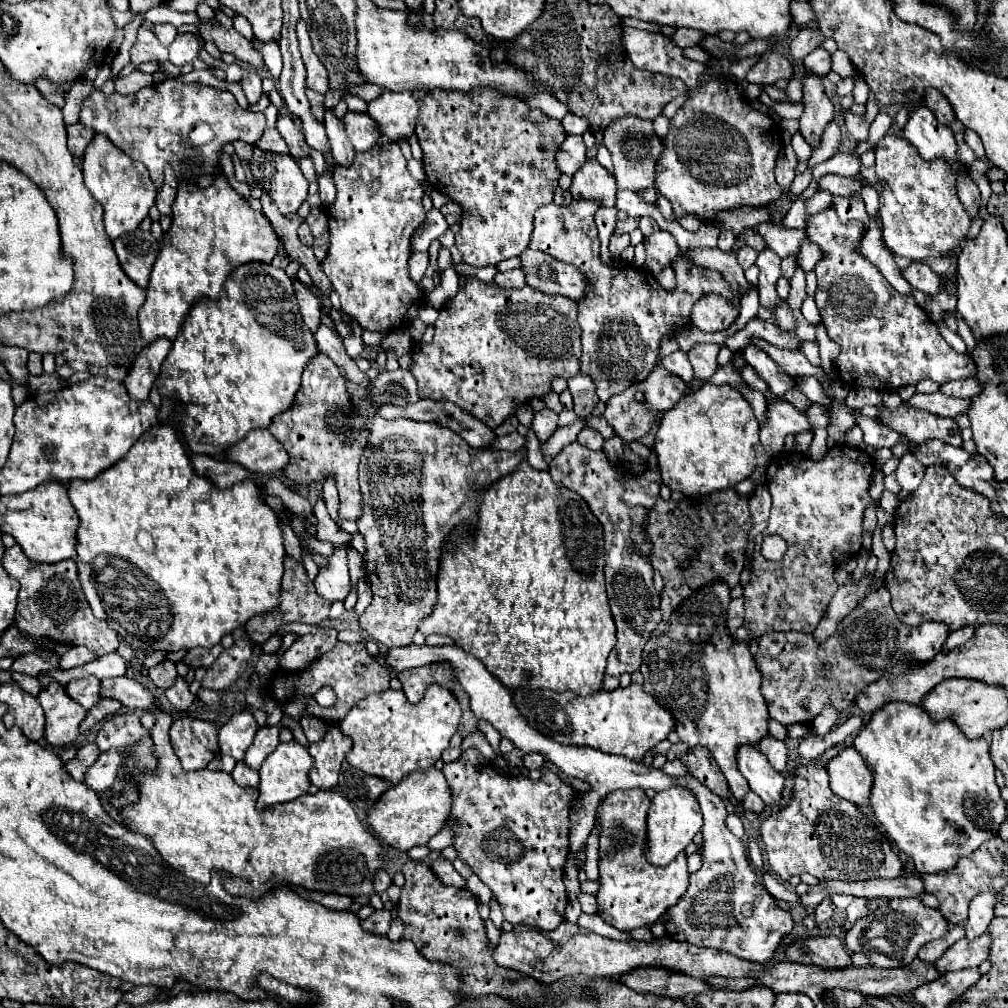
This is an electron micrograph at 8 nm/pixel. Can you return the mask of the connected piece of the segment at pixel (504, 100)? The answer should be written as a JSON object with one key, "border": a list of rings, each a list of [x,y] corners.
{"border":[[[476,87],[470,93],[432,89],[420,101],[416,135],[424,155],[422,163],[428,183],[462,205],[464,221],[456,233],[456,247],[462,253],[464,263],[486,267],[518,257],[530,243],[536,209],[550,203],[554,189],[558,187],[560,171],[554,163],[554,151],[566,137],[562,125],[540,109],[530,109],[522,99],[512,99],[494,89]]]}

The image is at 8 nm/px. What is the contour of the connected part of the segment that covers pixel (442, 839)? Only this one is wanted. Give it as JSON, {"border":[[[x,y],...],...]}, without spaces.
{"border":[[[446,825],[446,827],[442,827],[442,831],[440,833],[436,833],[430,841],[428,841],[428,849],[430,851],[442,851],[444,847],[448,847],[448,845],[452,845],[452,827],[450,825]]]}

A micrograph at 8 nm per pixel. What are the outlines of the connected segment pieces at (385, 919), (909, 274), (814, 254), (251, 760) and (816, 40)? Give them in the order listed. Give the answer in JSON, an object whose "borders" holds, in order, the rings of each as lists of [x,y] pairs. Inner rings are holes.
{"borders":[[[[380,909],[376,911],[374,915],[370,915],[368,919],[364,919],[364,927],[366,931],[372,931],[372,933],[378,933],[378,935],[386,935],[388,929],[390,929],[390,921],[392,921],[392,915],[388,909]]],[[[912,263],[902,275],[918,291],[928,295],[936,295],[940,291],[940,279],[926,263]]],[[[804,239],[800,247],[802,247],[802,249],[798,251],[798,265],[802,265],[804,271],[812,271],[822,253],[820,253],[820,249],[818,249],[816,245],[812,245],[808,239]]],[[[274,725],[274,727],[264,727],[258,731],[258,735],[254,737],[254,743],[250,745],[250,751],[246,751],[246,759],[244,763],[248,767],[258,769],[262,765],[262,761],[280,745],[280,733],[282,733],[284,725]]],[[[802,29],[790,43],[790,53],[794,59],[802,59],[818,49],[824,41],[824,35],[818,29]]]]}

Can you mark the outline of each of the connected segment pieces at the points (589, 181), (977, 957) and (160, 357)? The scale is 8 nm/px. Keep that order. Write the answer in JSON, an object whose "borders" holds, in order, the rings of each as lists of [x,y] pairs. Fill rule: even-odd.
{"borders":[[[[588,159],[580,171],[572,175],[570,193],[574,199],[598,199],[604,207],[614,207],[616,181],[596,159]]],[[[982,933],[978,939],[970,941],[970,939],[960,939],[956,941],[938,961],[936,967],[942,973],[948,971],[960,971],[960,969],[970,969],[970,967],[978,967],[982,961],[988,959],[990,955],[990,943],[992,937],[990,933]]],[[[160,337],[156,341],[152,341],[150,345],[146,345],[134,365],[130,367],[126,379],[124,379],[124,385],[128,389],[128,395],[136,401],[144,401],[148,399],[150,395],[150,389],[152,389],[152,383],[160,371],[160,365],[162,361],[166,359],[168,351],[172,347],[172,341],[166,339],[166,337]]]]}

